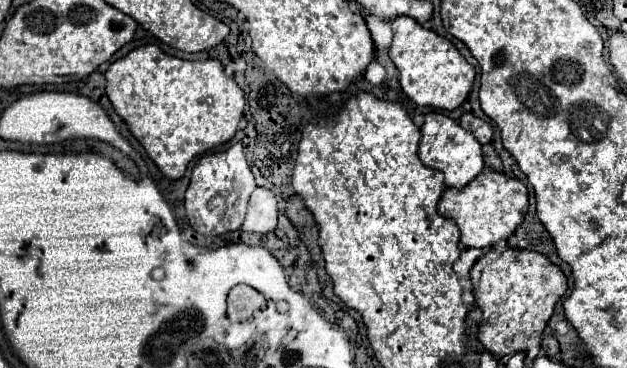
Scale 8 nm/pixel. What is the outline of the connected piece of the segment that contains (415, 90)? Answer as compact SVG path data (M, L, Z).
M397 17L393 19L391 27L393 41L389 47L389 57L399 71L399 83L403 93L423 107L445 111L457 109L467 99L473 87L475 69L461 57L461 53L449 39L421 27L415 19Z

